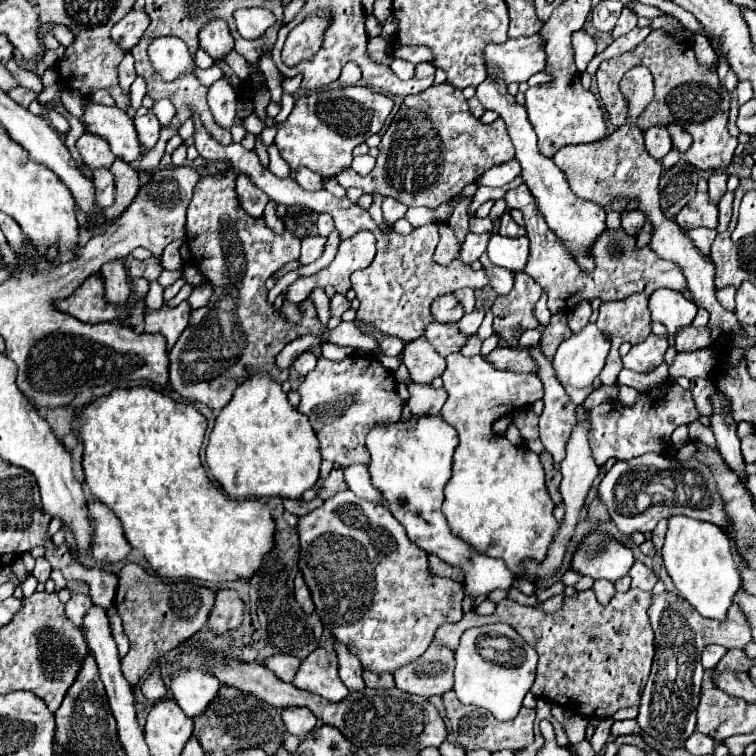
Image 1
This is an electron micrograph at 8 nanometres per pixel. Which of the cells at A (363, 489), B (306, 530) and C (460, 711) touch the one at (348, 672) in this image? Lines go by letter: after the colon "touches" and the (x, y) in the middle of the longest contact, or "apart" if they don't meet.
A: apart
B: touches (350, 651)
C: apart

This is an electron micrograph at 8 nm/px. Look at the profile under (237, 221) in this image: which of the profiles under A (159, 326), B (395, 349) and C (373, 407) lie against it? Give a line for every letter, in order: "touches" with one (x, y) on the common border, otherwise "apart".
A: touches (182, 331)
B: touches (385, 354)
C: touches (381, 363)

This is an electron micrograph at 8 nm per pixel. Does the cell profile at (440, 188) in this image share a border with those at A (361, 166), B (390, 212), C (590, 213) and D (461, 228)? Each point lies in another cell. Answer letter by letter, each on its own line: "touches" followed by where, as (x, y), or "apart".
A: touches (364, 175)
B: touches (397, 200)
C: touches (508, 135)
D: touches (467, 185)

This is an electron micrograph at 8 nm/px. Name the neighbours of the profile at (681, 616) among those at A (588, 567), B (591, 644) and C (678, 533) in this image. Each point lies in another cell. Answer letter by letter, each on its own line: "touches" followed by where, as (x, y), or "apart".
A: apart
B: touches (654, 648)
C: touches (700, 613)

